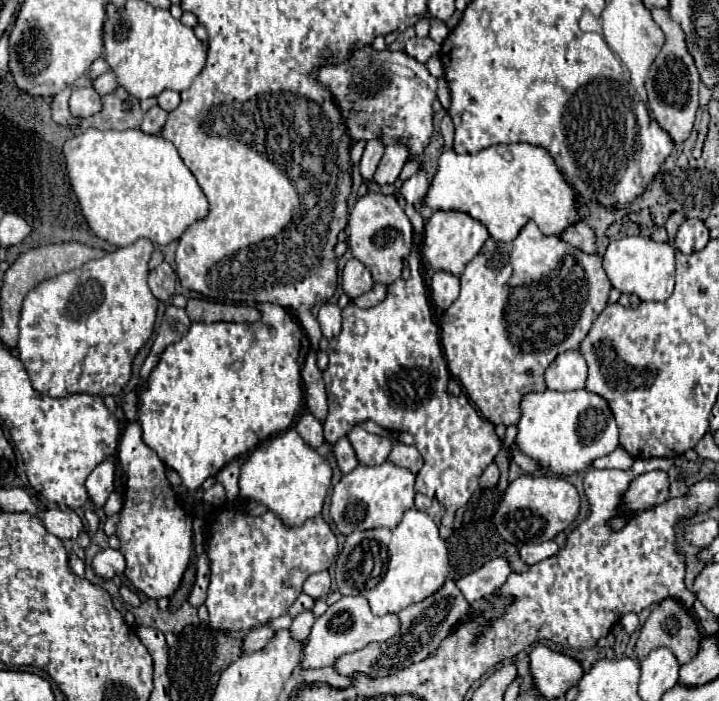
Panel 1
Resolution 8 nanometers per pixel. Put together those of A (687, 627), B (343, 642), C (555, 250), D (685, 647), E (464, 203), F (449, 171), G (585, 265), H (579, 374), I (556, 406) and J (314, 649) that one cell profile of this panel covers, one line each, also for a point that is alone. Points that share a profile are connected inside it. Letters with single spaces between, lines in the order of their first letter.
A D
B J
C G
E F
H
I

